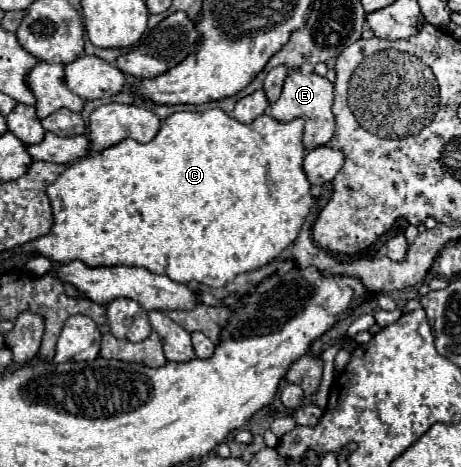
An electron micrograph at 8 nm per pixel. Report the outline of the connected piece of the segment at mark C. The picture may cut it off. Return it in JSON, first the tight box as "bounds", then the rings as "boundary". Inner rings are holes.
{"bounds":[22,108,312,288],"boundary":[[[212,108],[206,112],[174,112],[172,116],[166,118],[166,124],[160,126],[158,134],[150,142],[140,144],[132,138],[124,138],[120,144],[114,144],[102,152],[92,152],[92,154],[80,158],[78,162],[74,162],[70,168],[66,168],[66,172],[62,172],[58,176],[58,180],[54,184],[50,184],[46,190],[50,196],[50,202],[52,202],[54,228],[50,230],[50,234],[24,244],[22,250],[24,252],[38,250],[46,258],[60,262],[60,264],[68,264],[72,260],[82,260],[88,266],[116,266],[116,264],[142,266],[146,270],[150,270],[152,274],[164,274],[164,276],[172,278],[174,282],[182,282],[182,284],[200,282],[200,284],[206,284],[212,288],[226,286],[238,274],[256,270],[256,268],[272,262],[276,256],[280,256],[280,252],[284,248],[288,248],[298,238],[300,228],[312,208],[310,182],[302,168],[302,162],[306,156],[302,134],[304,134],[302,118],[296,118],[290,122],[278,122],[272,116],[262,114],[252,124],[242,124],[242,122],[230,118],[220,108]]]}

